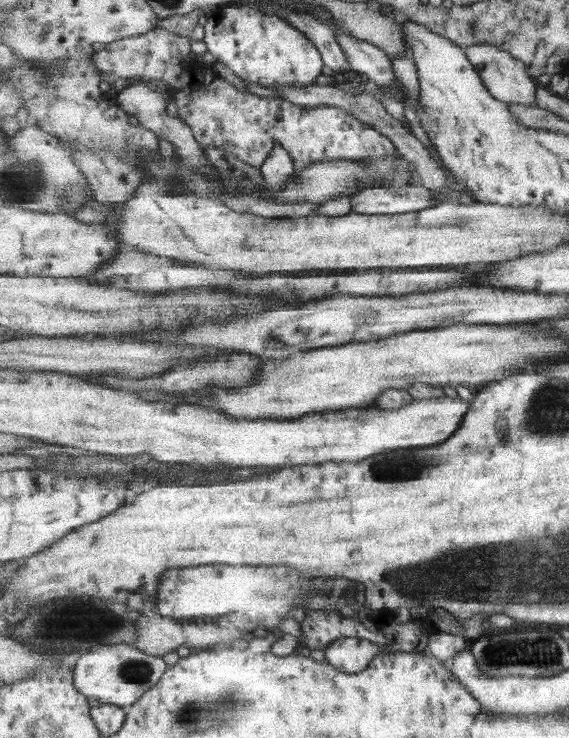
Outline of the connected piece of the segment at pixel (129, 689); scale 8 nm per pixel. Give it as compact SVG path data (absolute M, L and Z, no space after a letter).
M103 645L101 648L91 648L80 653L74 670L74 683L79 692L88 696L89 700L97 700L100 704L115 704L127 709L151 688L156 687L168 668L162 657L143 652L135 645Z

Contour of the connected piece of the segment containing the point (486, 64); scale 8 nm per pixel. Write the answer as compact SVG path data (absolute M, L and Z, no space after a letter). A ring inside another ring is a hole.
M474 44L465 48L469 61L478 70L482 81L490 89L491 94L501 102L528 104L538 106L537 91L539 84L533 79L521 60L517 60L510 52L503 51L493 44Z

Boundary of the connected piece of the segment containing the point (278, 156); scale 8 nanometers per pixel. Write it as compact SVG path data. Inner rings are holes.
M279 146L274 148L260 170L269 188L279 190L296 172L296 162L286 148Z

